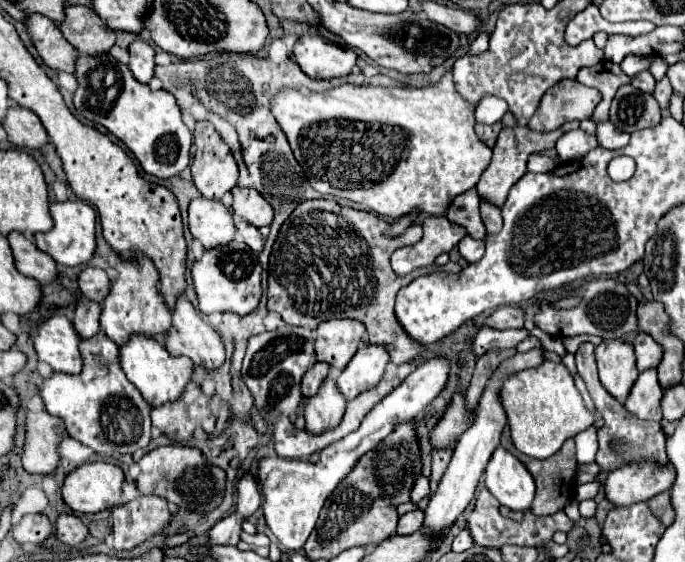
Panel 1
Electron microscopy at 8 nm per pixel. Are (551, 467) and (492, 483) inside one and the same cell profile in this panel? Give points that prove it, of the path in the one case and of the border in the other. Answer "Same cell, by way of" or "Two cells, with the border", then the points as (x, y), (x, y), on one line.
Two cells, with the border (508, 451), (514, 454), (516, 458), (519, 458), (526, 465), (527, 471), (530, 471), (530, 474), (534, 477), (536, 491), (535, 498), (533, 501)

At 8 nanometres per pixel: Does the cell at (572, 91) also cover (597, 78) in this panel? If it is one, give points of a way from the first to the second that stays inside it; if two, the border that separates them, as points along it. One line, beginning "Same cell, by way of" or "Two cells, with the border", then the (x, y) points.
Two cells, with the border (576, 79), (584, 86), (595, 88), (602, 95), (602, 100), (600, 100), (600, 103), (596, 106), (594, 113), (589, 119)

